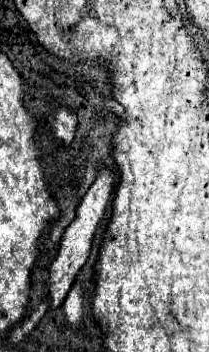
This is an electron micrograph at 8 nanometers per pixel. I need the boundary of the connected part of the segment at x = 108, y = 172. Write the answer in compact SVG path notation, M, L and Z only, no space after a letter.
M102 167L98 177L96 177L96 181L86 191L86 195L84 195L84 199L82 199L82 203L80 203L80 207L76 211L76 219L66 227L66 231L62 235L62 241L60 241L60 247L58 247L58 255L52 261L52 265L50 265L50 279L48 279L48 283L50 283L52 307L58 307L58 305L64 303L64 299L66 299L66 295L68 295L68 291L70 291L76 275L78 275L78 271L86 263L86 259L90 255L90 249L92 249L94 235L96 235L96 231L100 227L100 221L102 221L102 217L106 213L106 207L108 207L112 191L114 191L114 173L112 173L112 169Z

